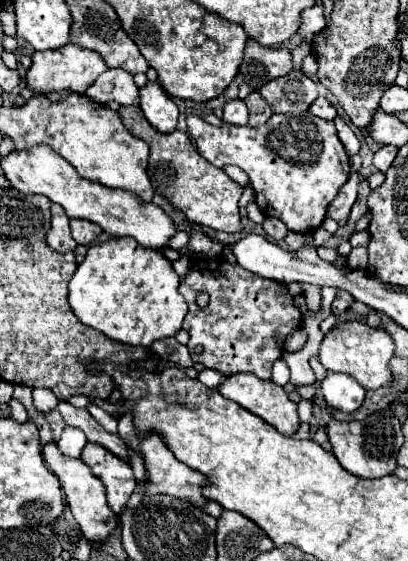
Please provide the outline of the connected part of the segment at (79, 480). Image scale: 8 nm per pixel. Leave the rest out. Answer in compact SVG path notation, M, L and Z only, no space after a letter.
M47 443L43 447L43 459L45 459L47 467L59 477L61 489L65 491L67 505L69 505L77 525L81 527L81 533L85 535L85 539L95 543L95 545L101 545L103 541L107 541L117 527L117 515L107 505L105 485L91 473L91 469L81 459L73 459L73 457L67 457L67 455L59 453L55 443Z

